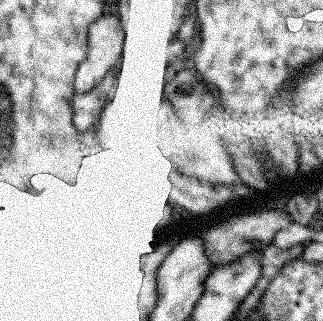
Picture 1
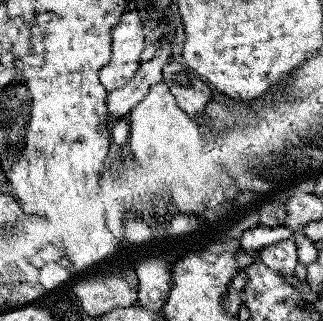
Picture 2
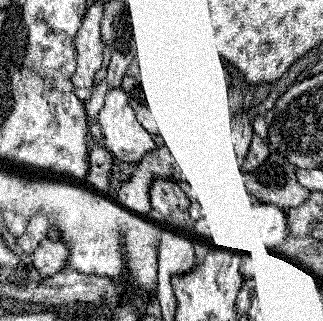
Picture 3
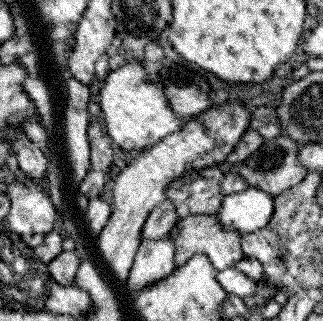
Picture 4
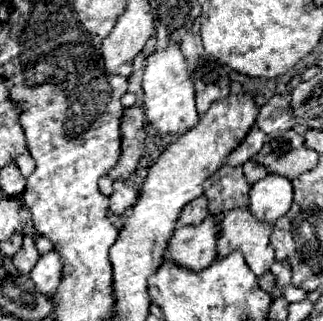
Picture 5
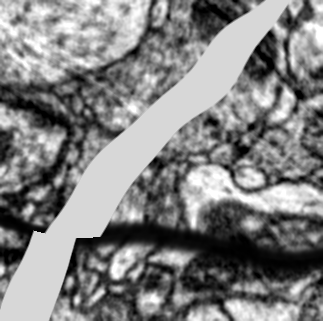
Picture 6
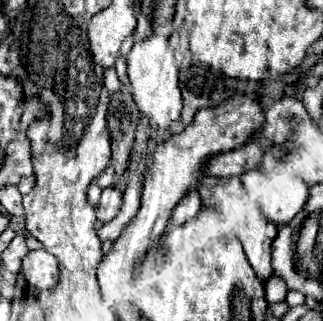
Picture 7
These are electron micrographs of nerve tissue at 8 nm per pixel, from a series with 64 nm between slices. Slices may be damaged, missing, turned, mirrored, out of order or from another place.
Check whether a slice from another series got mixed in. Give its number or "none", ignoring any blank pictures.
6

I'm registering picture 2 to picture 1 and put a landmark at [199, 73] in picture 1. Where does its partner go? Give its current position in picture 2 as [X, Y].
[188, 64]

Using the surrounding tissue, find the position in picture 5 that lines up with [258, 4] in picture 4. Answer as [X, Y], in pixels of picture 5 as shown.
[279, 3]

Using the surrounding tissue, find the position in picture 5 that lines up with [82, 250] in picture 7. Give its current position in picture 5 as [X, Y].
[94, 237]

